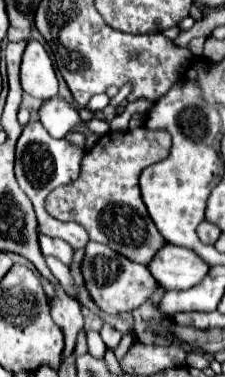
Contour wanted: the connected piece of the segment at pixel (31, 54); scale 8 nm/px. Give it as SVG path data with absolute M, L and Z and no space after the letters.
M29 39L27 49L23 53L21 85L23 91L41 101L57 97L58 94L58 80L53 71L53 63L45 47L35 39Z

